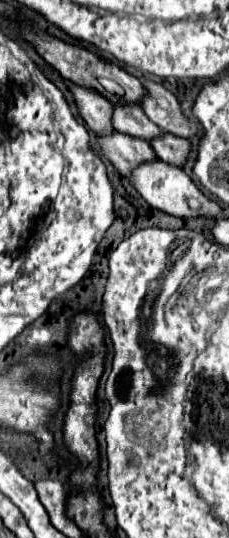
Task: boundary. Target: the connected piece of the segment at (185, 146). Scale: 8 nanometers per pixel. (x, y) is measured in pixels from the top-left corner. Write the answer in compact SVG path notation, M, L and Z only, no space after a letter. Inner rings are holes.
M164 134L162 138L156 138L150 142L158 154L158 158L166 164L172 164L172 166L178 166L182 168L192 152L192 144L184 138L178 138L178 136L172 136L172 134Z

